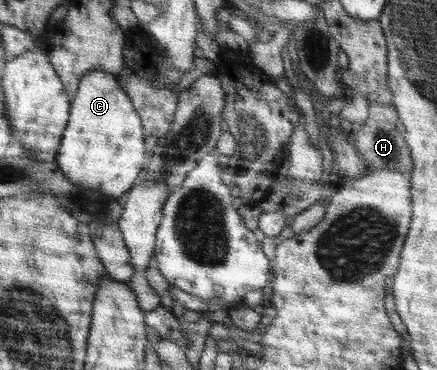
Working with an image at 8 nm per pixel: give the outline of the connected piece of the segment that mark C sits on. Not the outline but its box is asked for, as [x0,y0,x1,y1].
[58,69,146,199]

